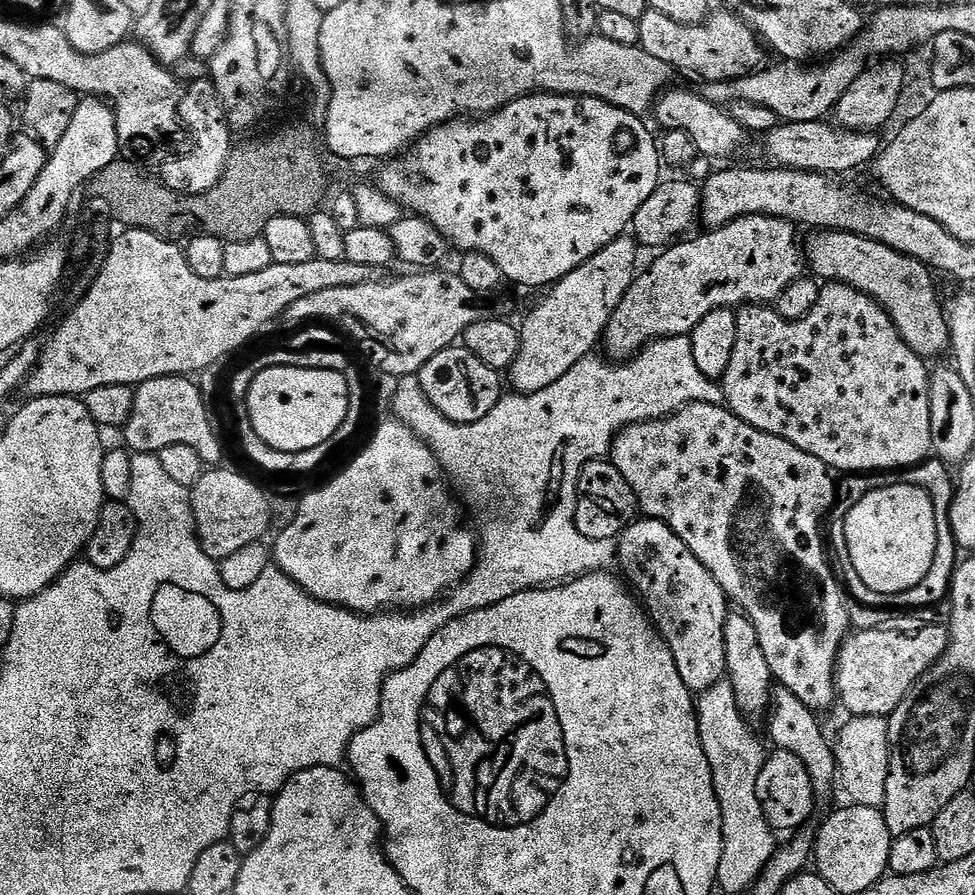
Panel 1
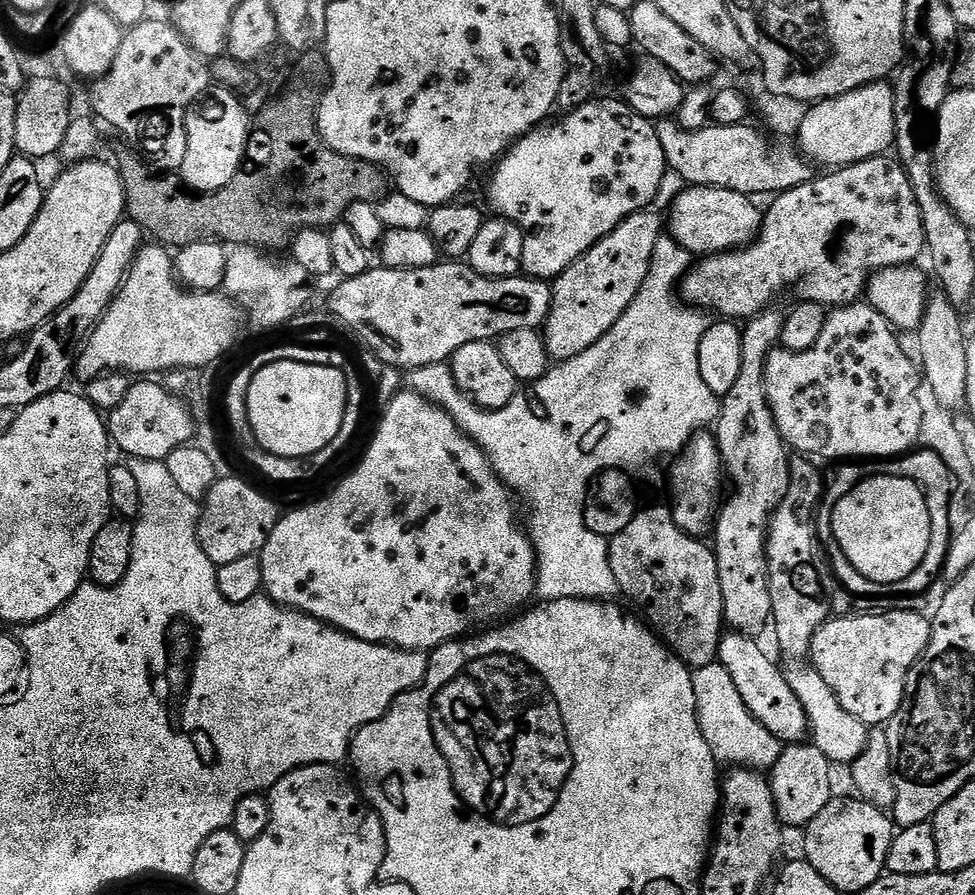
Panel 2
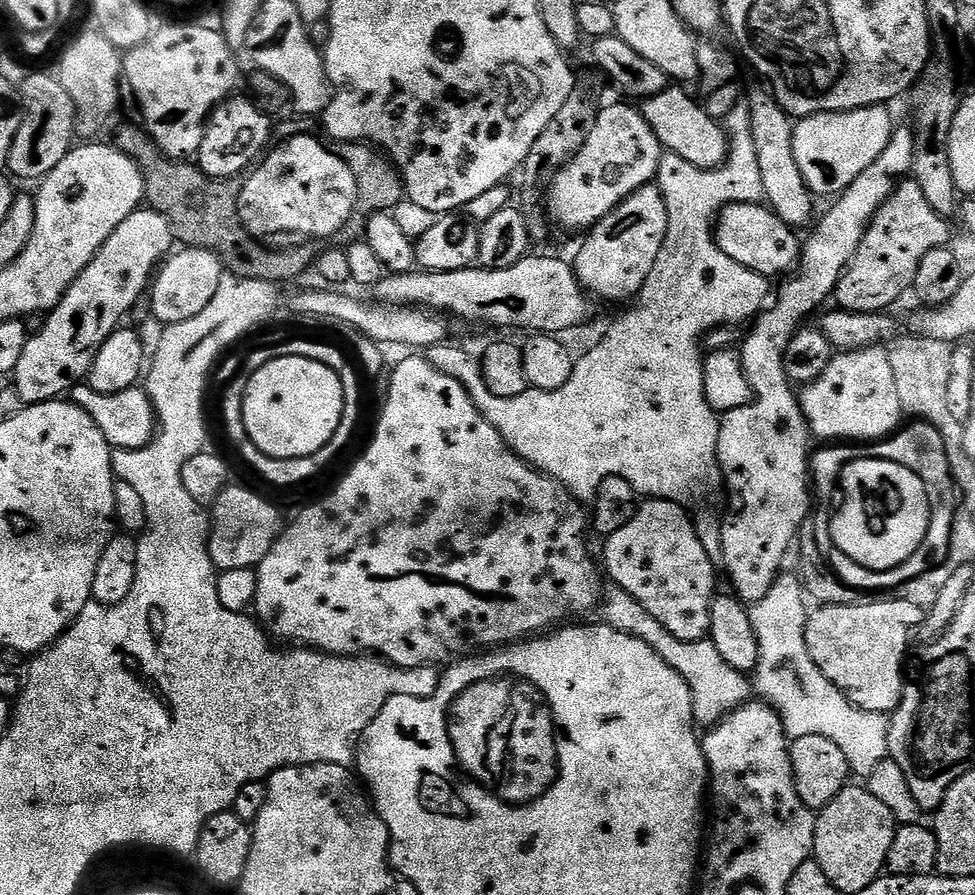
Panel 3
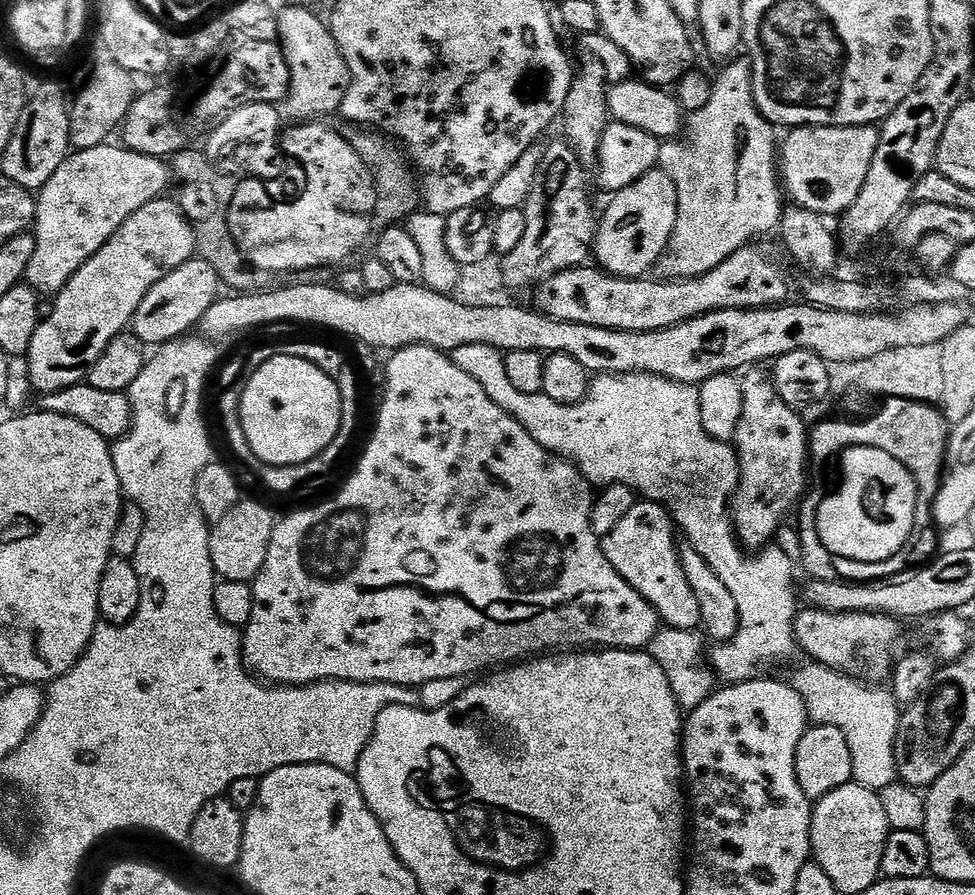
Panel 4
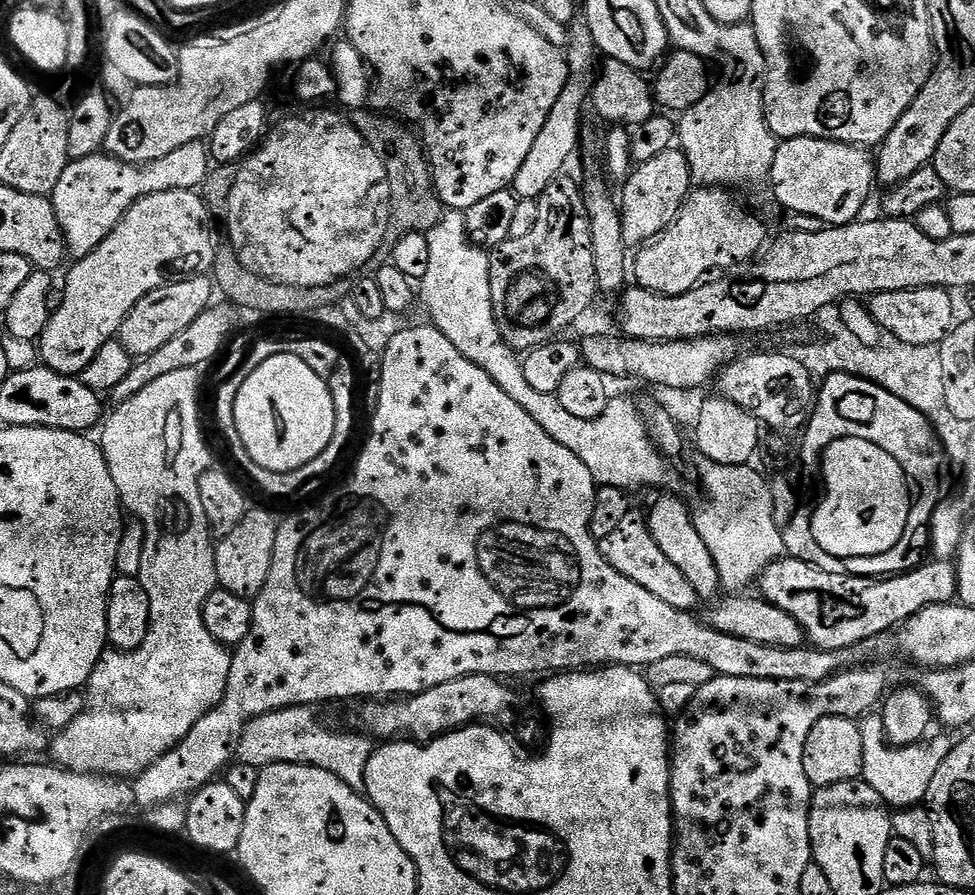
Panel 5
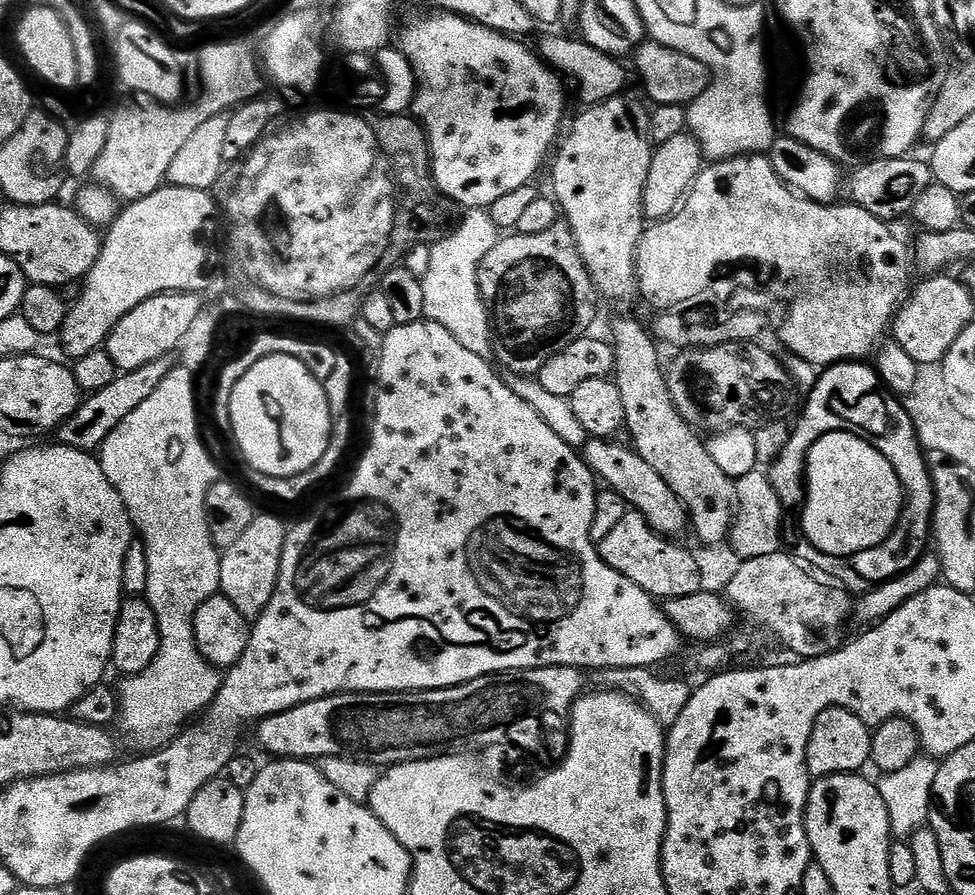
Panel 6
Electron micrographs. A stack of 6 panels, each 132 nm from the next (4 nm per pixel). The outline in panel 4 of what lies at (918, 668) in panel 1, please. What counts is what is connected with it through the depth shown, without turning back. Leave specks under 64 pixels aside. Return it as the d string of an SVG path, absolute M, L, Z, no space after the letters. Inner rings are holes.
M811 606L805 609L805 612L804 609L797 611L794 617L796 642L799 651L808 655L805 657L835 672L859 674L868 682L889 679L894 667L892 647L900 636L901 625L897 617L885 616L883 612L826 612L823 608Z

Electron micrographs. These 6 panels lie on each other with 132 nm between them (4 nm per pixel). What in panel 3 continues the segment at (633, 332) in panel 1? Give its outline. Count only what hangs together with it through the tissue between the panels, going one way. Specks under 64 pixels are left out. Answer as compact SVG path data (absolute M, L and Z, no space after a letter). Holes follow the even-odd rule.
M904 178L886 198L870 222L848 269L836 284L834 300L846 312L883 313L904 291L912 288L918 274L918 262L930 254L930 250L945 247L952 228L945 217L939 216L926 202L922 186L911 178Z

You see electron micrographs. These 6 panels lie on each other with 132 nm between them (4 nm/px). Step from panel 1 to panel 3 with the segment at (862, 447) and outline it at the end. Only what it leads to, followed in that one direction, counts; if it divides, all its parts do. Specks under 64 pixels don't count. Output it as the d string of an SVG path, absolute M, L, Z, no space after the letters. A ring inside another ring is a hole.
M884 346L840 350L822 370L822 374L812 384L799 389L800 409L808 423L809 433L820 442L879 442L901 427L906 413L902 398L898 398L898 386L894 382L892 358Z

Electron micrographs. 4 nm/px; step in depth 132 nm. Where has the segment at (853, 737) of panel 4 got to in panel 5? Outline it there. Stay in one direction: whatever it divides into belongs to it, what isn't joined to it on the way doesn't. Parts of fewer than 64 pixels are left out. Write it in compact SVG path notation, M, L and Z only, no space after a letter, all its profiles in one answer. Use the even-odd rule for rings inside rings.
M869 714L863 717L860 733L864 739L862 746L864 783L880 795L881 801L889 809L912 810L923 805L930 790L930 782L934 782L934 774L938 774L938 766L942 766L946 754L950 754L954 743L953 737L933 735L927 742L911 744L909 748L895 748L888 743L884 733L884 718L880 714Z

